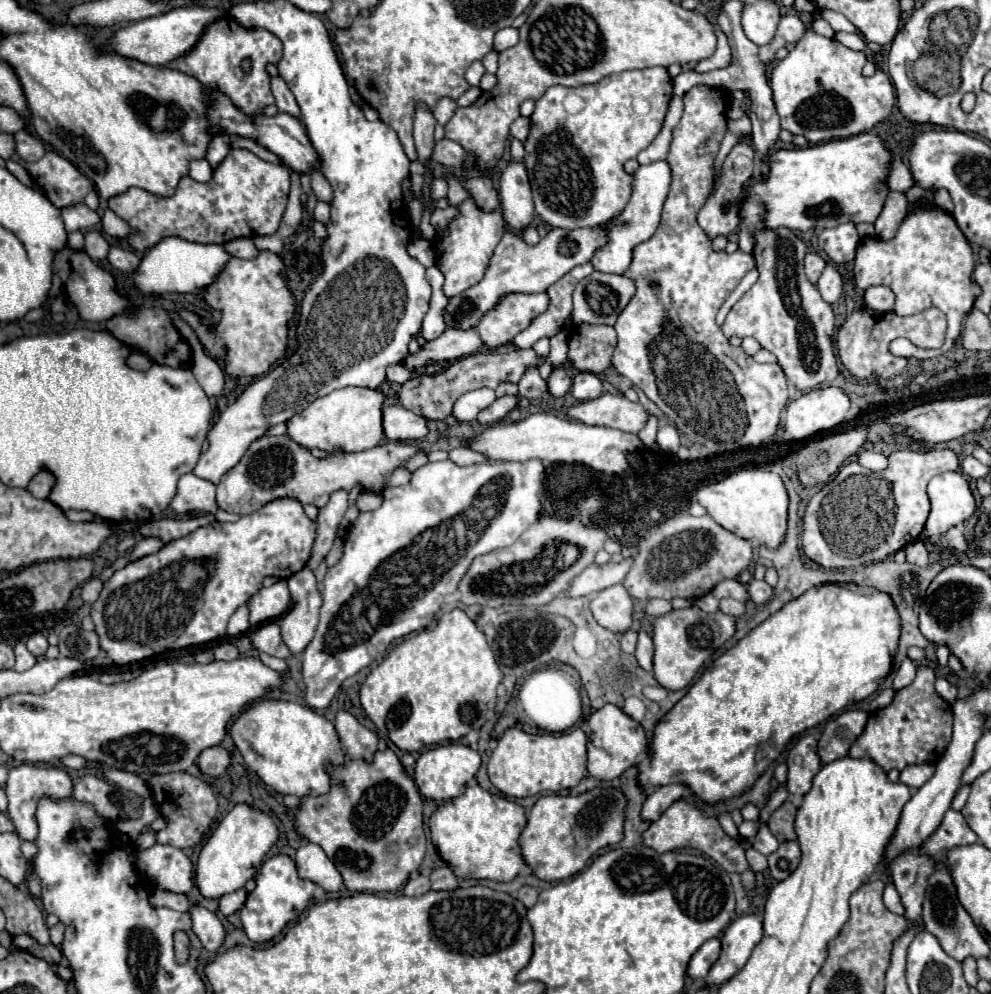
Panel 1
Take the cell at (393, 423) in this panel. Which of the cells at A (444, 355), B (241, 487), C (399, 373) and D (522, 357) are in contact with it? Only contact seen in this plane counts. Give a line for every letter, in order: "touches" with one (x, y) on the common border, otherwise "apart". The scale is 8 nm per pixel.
A: apart
B: touches (399, 441)
C: apart
D: touches (414, 413)

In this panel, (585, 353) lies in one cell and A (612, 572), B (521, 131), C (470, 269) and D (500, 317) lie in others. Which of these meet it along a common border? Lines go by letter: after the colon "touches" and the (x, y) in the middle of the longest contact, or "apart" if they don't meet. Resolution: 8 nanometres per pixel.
A: apart
B: apart
C: apart
D: apart

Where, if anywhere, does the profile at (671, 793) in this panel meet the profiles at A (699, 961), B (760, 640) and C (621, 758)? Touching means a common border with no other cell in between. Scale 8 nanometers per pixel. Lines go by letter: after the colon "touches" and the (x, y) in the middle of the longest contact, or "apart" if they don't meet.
A: apart
B: touches (673, 783)
C: apart

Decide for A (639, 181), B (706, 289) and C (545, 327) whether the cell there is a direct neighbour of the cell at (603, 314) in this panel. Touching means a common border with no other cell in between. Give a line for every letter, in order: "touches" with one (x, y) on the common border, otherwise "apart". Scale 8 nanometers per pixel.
A: touches (609, 272)
B: touches (630, 299)
C: touches (572, 293)

